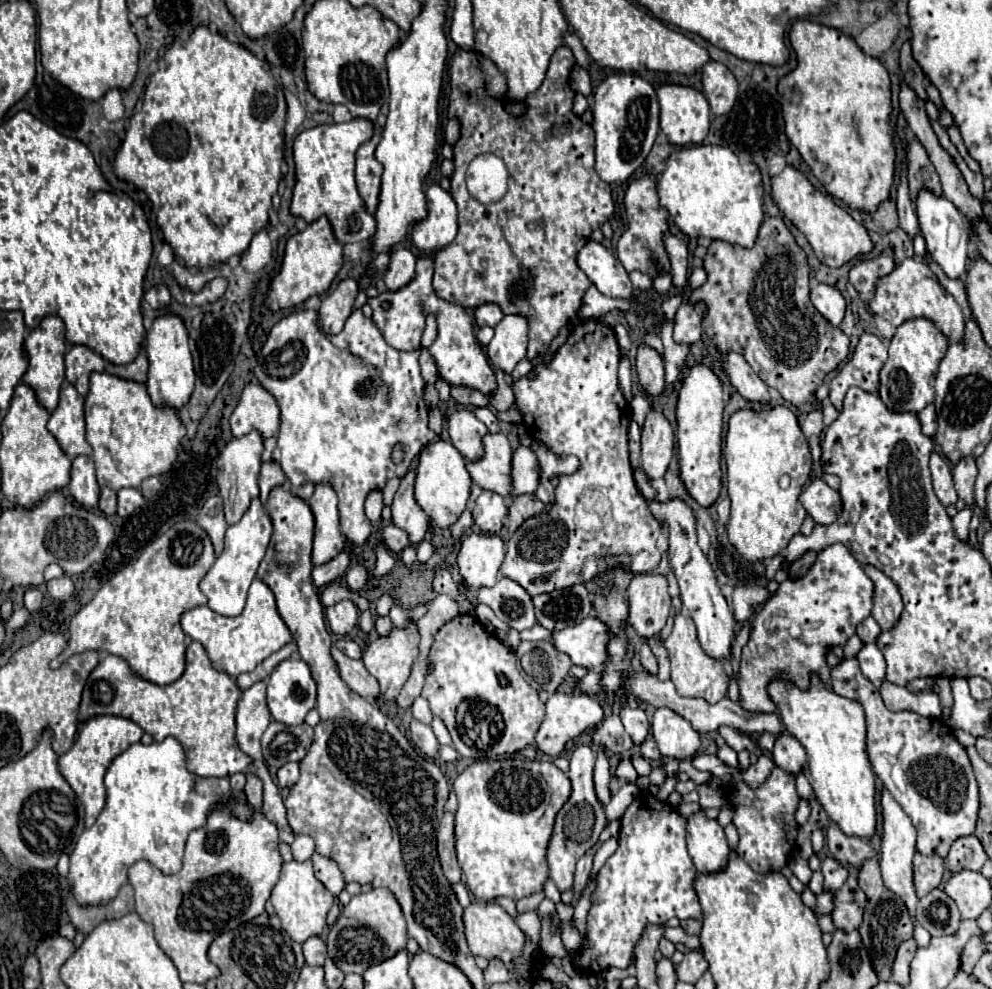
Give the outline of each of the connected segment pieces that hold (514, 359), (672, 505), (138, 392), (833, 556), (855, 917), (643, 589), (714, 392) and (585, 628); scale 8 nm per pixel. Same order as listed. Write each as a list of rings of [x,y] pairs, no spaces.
[[[503,316],[495,326],[493,340],[487,344],[489,362],[503,372],[511,372],[527,354],[527,334],[529,320],[525,316]]]
[[[635,468],[633,476],[635,476],[637,488],[639,488],[641,496],[645,498],[653,518],[659,524],[665,524],[669,530],[669,560],[671,560],[675,578],[679,582],[683,606],[689,610],[689,614],[697,626],[701,648],[713,658],[727,658],[729,650],[731,650],[731,642],[735,638],[735,632],[733,632],[735,618],[729,612],[725,596],[719,592],[719,586],[717,586],[717,580],[715,580],[715,574],[711,570],[707,556],[703,554],[703,550],[697,544],[693,510],[681,498],[671,498],[665,502],[657,500],[657,490],[651,486],[651,480],[649,480],[649,476],[645,476],[643,468]]]
[[[95,372],[85,398],[87,442],[93,448],[97,482],[111,490],[139,488],[141,480],[159,476],[171,468],[177,448],[185,436],[185,426],[173,408],[153,408],[145,384],[121,380],[107,372]]]
[[[843,544],[819,552],[801,580],[781,582],[779,590],[755,616],[753,632],[743,646],[737,672],[739,704],[749,712],[775,712],[777,708],[767,694],[767,682],[771,678],[791,680],[803,690],[809,687],[811,674],[829,682],[825,652],[829,646],[843,646],[855,634],[857,624],[871,614],[871,596],[873,582]]]
[[[851,872],[843,888],[839,888],[833,894],[833,900],[835,900],[835,910],[831,912],[833,924],[847,932],[859,928],[863,920],[863,906],[867,898],[865,898],[865,892],[857,884],[855,872]]]
[[[663,574],[633,576],[627,588],[629,624],[643,638],[659,634],[671,608],[669,582]]]
[[[693,364],[681,382],[677,398],[677,444],[679,444],[679,466],[681,478],[689,494],[701,504],[711,506],[721,490],[721,442],[723,442],[723,384],[717,374],[705,364]]]
[[[587,618],[573,628],[553,632],[555,648],[569,654],[573,664],[585,666],[589,670],[601,670],[605,666],[605,660],[609,660],[609,640],[609,626],[601,624],[597,618]]]

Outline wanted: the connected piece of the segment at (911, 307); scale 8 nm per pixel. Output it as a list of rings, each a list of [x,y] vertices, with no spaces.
[[[907,258],[895,270],[881,280],[877,280],[875,296],[869,302],[869,308],[875,316],[881,316],[889,320],[893,326],[901,326],[905,320],[925,316],[929,318],[951,342],[961,340],[963,328],[965,328],[965,316],[961,312],[961,306],[941,288],[935,274],[929,270],[927,264],[923,264],[919,258]]]

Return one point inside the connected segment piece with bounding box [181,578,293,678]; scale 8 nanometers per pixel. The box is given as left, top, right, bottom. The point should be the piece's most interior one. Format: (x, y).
(238, 644)

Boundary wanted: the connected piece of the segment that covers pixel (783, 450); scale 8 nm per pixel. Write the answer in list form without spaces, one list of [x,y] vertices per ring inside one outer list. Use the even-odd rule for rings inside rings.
[[[785,406],[761,412],[749,408],[733,412],[725,438],[725,462],[731,498],[731,516],[727,522],[729,542],[751,562],[783,552],[807,516],[799,494],[809,480],[813,464],[809,442],[797,416]],[[783,474],[791,476],[789,488],[779,486]]]

